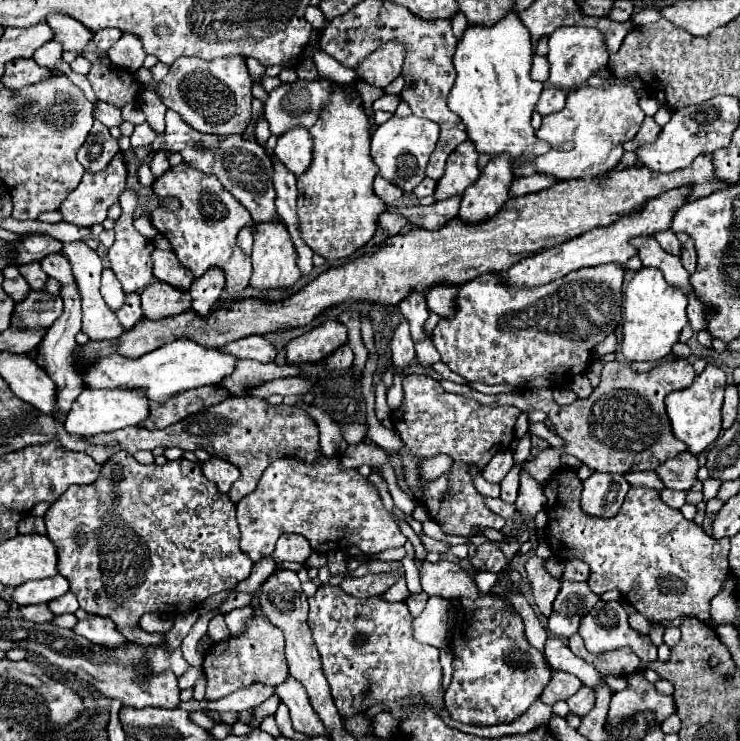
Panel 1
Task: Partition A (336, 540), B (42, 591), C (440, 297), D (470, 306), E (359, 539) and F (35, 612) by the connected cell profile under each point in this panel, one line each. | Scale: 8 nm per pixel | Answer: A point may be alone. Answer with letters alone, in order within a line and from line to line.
A E
B
C
D
F

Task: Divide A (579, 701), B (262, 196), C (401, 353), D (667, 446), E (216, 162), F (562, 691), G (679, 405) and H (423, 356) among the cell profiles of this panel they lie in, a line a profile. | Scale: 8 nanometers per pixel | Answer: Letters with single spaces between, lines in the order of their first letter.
A
B E
C
D
F
G
H

